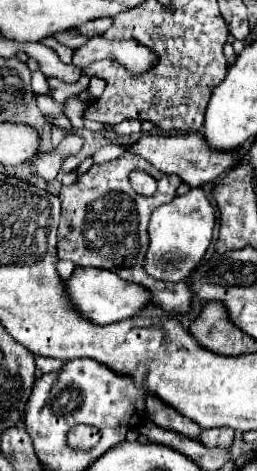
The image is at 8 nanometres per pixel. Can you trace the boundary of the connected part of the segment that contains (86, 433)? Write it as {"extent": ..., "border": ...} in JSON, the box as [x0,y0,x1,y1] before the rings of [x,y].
{"extent":[68,425,100,449],"border":[[[86,425],[74,427],[70,431],[70,435],[68,435],[68,443],[74,449],[78,449],[78,447],[80,449],[90,449],[90,447],[94,447],[98,443],[98,439],[100,439],[100,435],[96,433],[96,429],[94,427],[86,427]]]}

